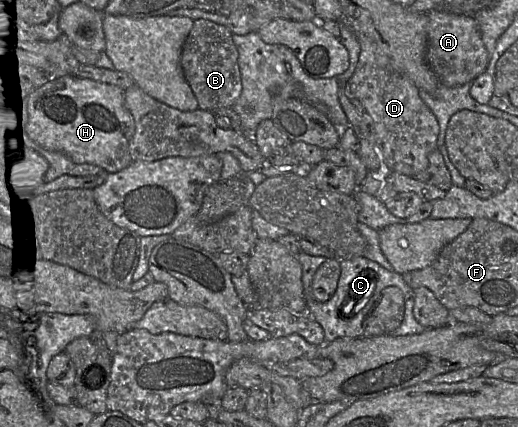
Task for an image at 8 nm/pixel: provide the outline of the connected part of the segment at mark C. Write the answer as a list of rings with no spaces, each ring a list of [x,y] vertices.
[[[303,252],[295,257],[297,257],[297,260],[302,265],[302,281],[307,313],[322,326],[326,343],[341,337],[362,337],[363,321],[375,309],[381,297],[382,290],[387,286],[399,287],[405,297],[404,319],[401,325],[391,332],[390,335],[404,336],[419,334],[426,330],[414,316],[414,290],[410,287],[404,275],[394,270],[387,270],[379,263],[365,256],[340,260],[341,273],[336,291],[328,301],[319,302],[314,298],[312,293],[312,280],[317,269],[325,263],[328,258],[325,256],[312,256]]]

